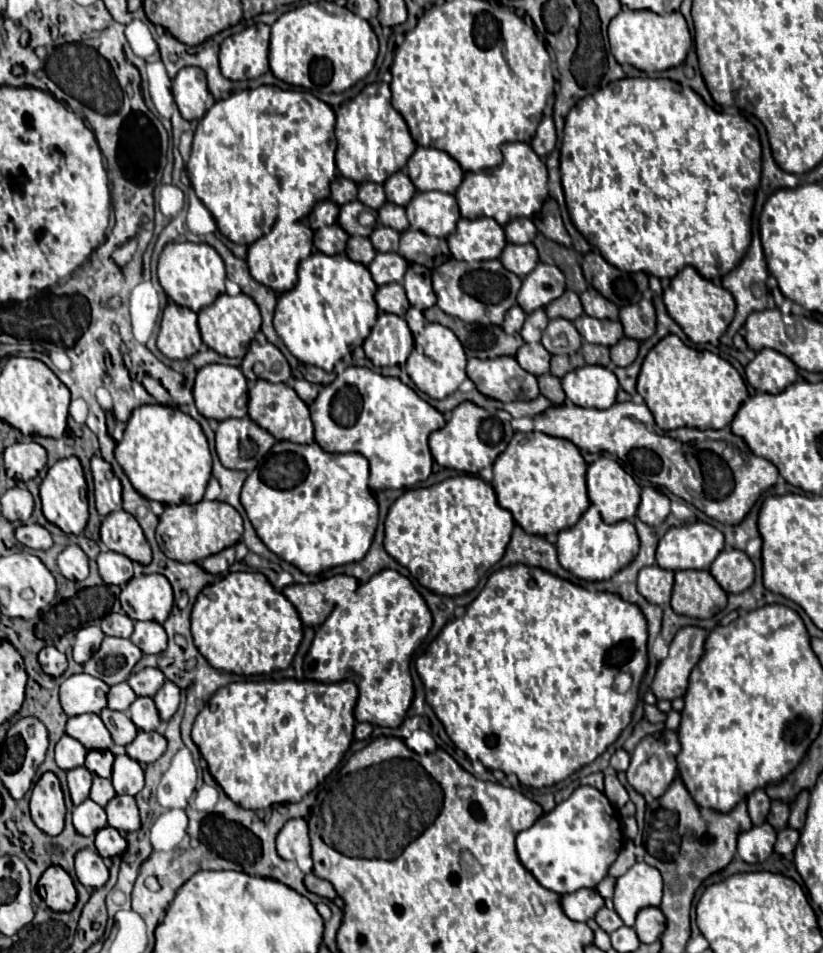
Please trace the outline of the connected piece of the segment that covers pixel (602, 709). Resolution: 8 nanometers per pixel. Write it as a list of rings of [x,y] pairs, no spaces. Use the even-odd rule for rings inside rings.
[[[514,564],[496,570],[484,590],[478,594],[478,598],[466,608],[462,618],[456,618],[448,622],[438,638],[428,646],[428,650],[416,660],[416,670],[418,676],[424,682],[426,690],[426,702],[432,706],[436,712],[438,720],[442,722],[446,734],[450,740],[460,748],[470,760],[480,760],[488,770],[502,770],[504,774],[516,774],[518,780],[524,786],[532,788],[544,788],[562,782],[568,778],[572,772],[580,770],[582,766],[594,762],[618,736],[620,732],[630,724],[632,710],[638,700],[638,684],[646,672],[648,666],[648,656],[646,656],[646,618],[642,616],[640,608],[634,604],[626,604],[620,596],[606,594],[606,592],[588,592],[568,580],[562,580],[542,568],[530,568],[524,564]],[[624,670],[632,676],[632,688],[626,694],[618,694],[614,690],[614,676]]]

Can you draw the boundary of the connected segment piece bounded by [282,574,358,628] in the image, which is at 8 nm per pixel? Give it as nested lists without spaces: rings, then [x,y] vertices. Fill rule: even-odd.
[[[332,576],[312,584],[290,584],[282,594],[296,608],[304,626],[318,628],[334,610],[340,598],[352,594],[358,588],[358,580],[352,576]]]

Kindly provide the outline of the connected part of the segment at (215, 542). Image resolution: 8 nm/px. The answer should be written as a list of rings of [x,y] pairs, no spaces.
[[[202,500],[198,504],[166,506],[156,528],[156,540],[168,558],[176,562],[200,562],[224,548],[236,546],[242,538],[242,532],[242,518],[230,504],[218,500]]]

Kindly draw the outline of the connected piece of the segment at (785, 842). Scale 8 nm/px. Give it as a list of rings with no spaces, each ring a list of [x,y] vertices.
[[[784,828],[782,832],[778,832],[778,840],[776,840],[774,850],[776,850],[778,854],[782,854],[782,856],[792,854],[792,852],[794,852],[794,848],[796,848],[796,844],[798,844],[798,836],[800,836],[800,832],[798,832],[798,830]]]

